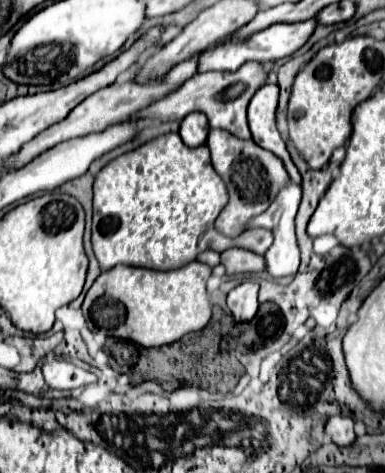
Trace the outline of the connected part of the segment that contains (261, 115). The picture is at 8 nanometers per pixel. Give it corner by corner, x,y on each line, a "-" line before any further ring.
265,84
261,86
255,96
251,98
247,109
247,119
253,142
275,156
281,158
287,174
293,174
297,168
291,162
289,152
285,150
285,142
279,136
279,130
275,126
275,110
277,110
277,98
279,98
279,86
277,84

